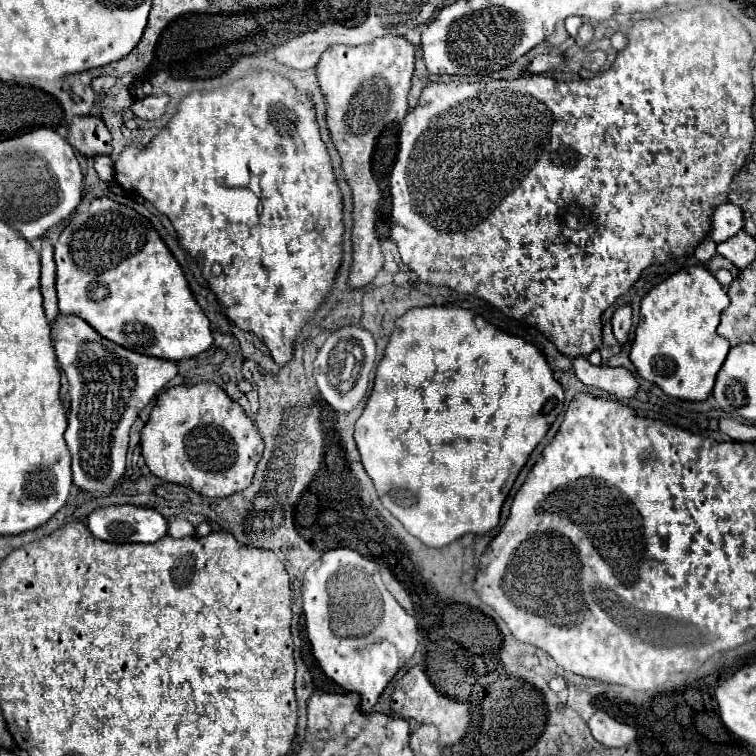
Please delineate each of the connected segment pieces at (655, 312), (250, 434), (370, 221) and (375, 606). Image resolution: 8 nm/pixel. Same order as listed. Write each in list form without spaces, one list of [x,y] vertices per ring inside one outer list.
[[[698,264],[690,268],[682,268],[676,274],[672,274],[668,280],[654,286],[642,298],[640,324],[634,332],[634,342],[630,346],[630,360],[636,366],[636,372],[644,380],[660,386],[668,396],[674,396],[680,400],[694,400],[694,402],[706,400],[714,388],[716,374],[730,350],[728,340],[718,336],[716,332],[720,324],[720,314],[728,304],[730,304],[730,298],[722,290],[718,280],[704,266],[698,266]]]
[[[212,382],[164,390],[140,436],[142,456],[156,478],[188,486],[206,498],[226,498],[248,488],[264,450],[252,418]]]
[[[384,36],[372,44],[346,46],[334,44],[324,50],[318,70],[318,82],[326,96],[328,128],[334,146],[344,162],[344,172],[354,198],[354,262],[350,272],[350,286],[362,288],[378,274],[384,264],[380,240],[376,236],[380,188],[372,176],[372,152],[378,134],[392,122],[400,122],[408,114],[408,92],[414,74],[416,48],[404,36]]]
[[[334,548],[322,554],[304,576],[302,584],[304,594],[304,618],[306,618],[306,632],[312,644],[312,654],[318,660],[320,668],[328,678],[340,684],[344,690],[352,690],[360,694],[360,710],[370,712],[372,706],[378,702],[380,694],[384,692],[386,684],[394,678],[394,674],[412,658],[416,650],[416,618],[404,612],[386,586],[382,584],[378,566],[360,556],[350,548]]]

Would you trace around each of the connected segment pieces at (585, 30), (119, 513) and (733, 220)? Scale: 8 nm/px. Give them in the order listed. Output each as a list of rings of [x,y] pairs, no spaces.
[[[584,22],[584,24],[580,26],[580,30],[578,30],[576,44],[578,44],[578,46],[588,46],[590,40],[592,40],[592,34],[594,34],[594,28],[592,28],[588,22]]]
[[[104,506],[86,518],[86,528],[104,542],[152,544],[166,536],[166,520],[146,506]]]
[[[728,202],[728,204],[716,208],[716,212],[712,216],[710,238],[720,244],[720,242],[726,242],[728,238],[736,236],[742,228],[744,228],[744,214],[742,214],[742,210]]]

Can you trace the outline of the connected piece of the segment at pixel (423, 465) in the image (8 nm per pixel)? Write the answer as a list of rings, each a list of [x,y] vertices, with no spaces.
[[[426,306],[426,308],[412,308],[402,318],[396,320],[396,330],[390,336],[384,358],[380,360],[378,370],[376,370],[372,396],[370,396],[362,416],[356,422],[354,438],[358,444],[360,456],[362,456],[362,464],[368,472],[368,476],[372,478],[384,508],[388,508],[392,512],[392,516],[396,516],[404,524],[404,528],[412,536],[416,536],[422,544],[432,546],[432,548],[442,548],[468,532],[482,534],[482,532],[488,532],[498,526],[502,504],[504,504],[518,472],[526,464],[532,450],[542,442],[548,428],[552,426],[552,422],[558,418],[558,414],[562,410],[564,410],[564,388],[560,386],[560,382],[556,382],[544,354],[534,344],[498,330],[494,324],[490,324],[482,316],[476,316],[476,312],[472,312],[472,310],[464,310],[458,306],[452,306],[452,308]]]

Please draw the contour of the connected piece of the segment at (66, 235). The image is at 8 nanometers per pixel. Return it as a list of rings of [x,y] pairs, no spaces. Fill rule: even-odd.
[[[106,196],[96,198],[86,212],[76,214],[62,230],[58,242],[54,244],[54,260],[60,314],[76,314],[84,318],[100,336],[132,352],[172,362],[194,358],[214,344],[210,322],[194,300],[178,262],[156,234],[152,224],[132,208],[122,206]]]

